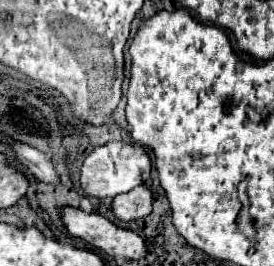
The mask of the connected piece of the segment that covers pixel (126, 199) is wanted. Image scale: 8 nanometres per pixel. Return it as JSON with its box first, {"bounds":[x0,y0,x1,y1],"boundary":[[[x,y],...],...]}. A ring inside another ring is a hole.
{"bounds":[112,185,152,221],"boundary":[[[138,185],[134,191],[128,191],[126,195],[118,195],[112,201],[112,213],[118,221],[136,221],[146,217],[152,211],[152,193],[144,187]]]}

